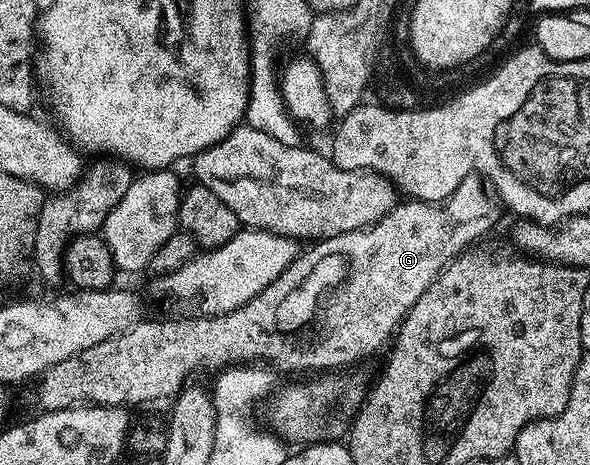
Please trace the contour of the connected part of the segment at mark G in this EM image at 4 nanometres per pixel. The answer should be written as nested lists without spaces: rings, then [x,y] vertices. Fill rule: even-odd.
[[[471,176],[462,181],[456,188],[456,192],[452,192],[452,196],[448,196],[443,202],[420,202],[417,200],[402,200],[397,206],[392,208],[392,212],[388,212],[388,216],[384,216],[376,224],[372,224],[368,228],[360,228],[352,232],[344,232],[340,236],[332,236],[331,238],[323,238],[315,241],[313,244],[299,253],[298,258],[292,264],[288,264],[288,268],[284,268],[284,272],[280,272],[280,276],[276,276],[276,280],[272,280],[272,284],[268,284],[268,288],[264,288],[264,292],[260,292],[252,300],[248,300],[246,304],[235,310],[228,311],[226,314],[203,314],[199,313],[198,318],[166,318],[163,322],[145,322],[139,320],[130,326],[124,332],[120,332],[116,336],[112,336],[108,340],[100,340],[100,344],[92,344],[92,348],[84,348],[84,352],[76,352],[76,356],[68,356],[68,360],[60,360],[60,364],[56,364],[50,370],[46,370],[37,379],[38,385],[38,402],[42,405],[43,411],[47,410],[63,410],[69,406],[80,406],[89,404],[91,406],[125,406],[127,408],[135,408],[141,402],[154,402],[157,398],[173,399],[183,386],[191,381],[190,378],[197,372],[201,366],[207,366],[208,369],[217,371],[219,368],[225,368],[231,364],[242,364],[247,360],[257,360],[262,364],[269,364],[271,367],[282,370],[318,370],[314,372],[334,372],[337,366],[350,366],[353,362],[358,362],[361,358],[366,358],[369,354],[374,353],[382,346],[385,347],[391,341],[392,335],[402,325],[402,320],[406,313],[414,307],[416,300],[420,300],[420,296],[424,296],[433,282],[438,279],[443,268],[447,266],[453,258],[458,257],[463,250],[469,250],[475,245],[477,238],[482,238],[494,225],[498,222],[498,210],[500,211],[500,202],[497,197],[488,189],[487,183],[481,177]]]

